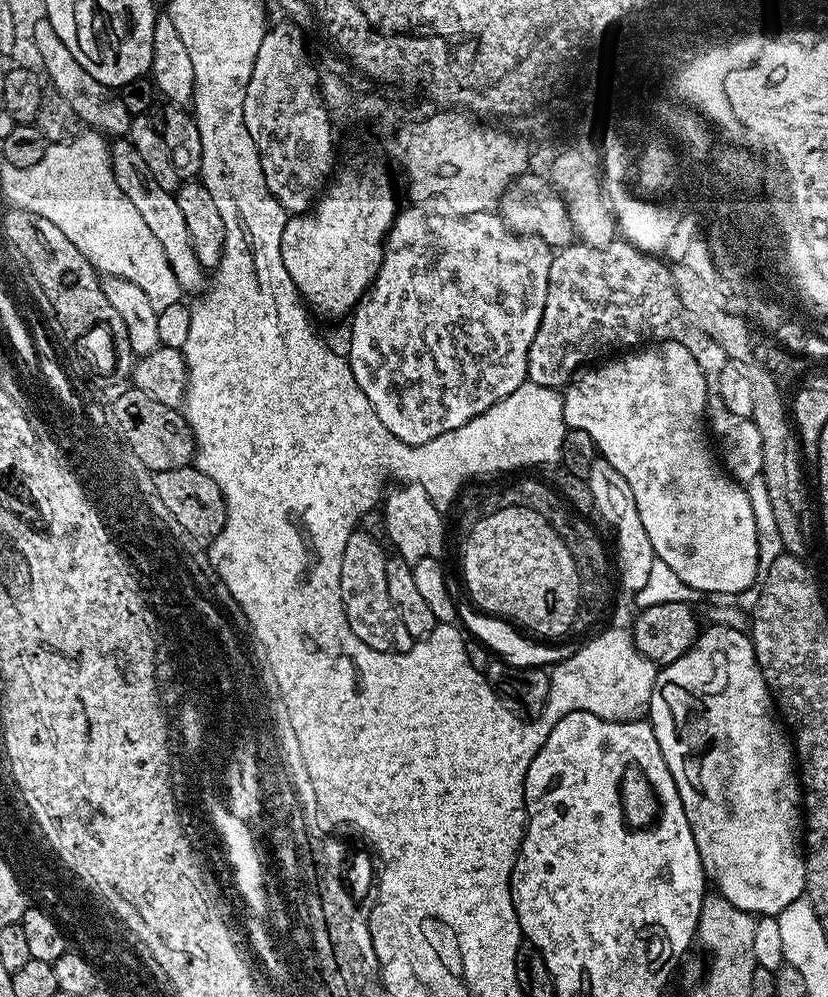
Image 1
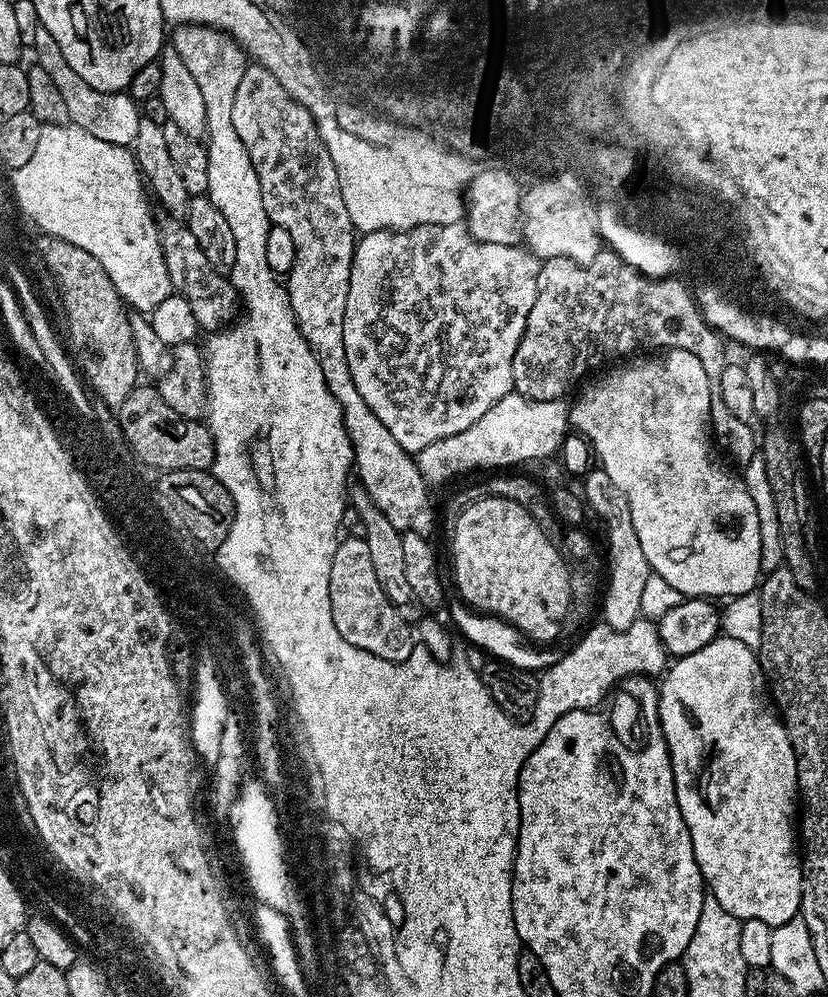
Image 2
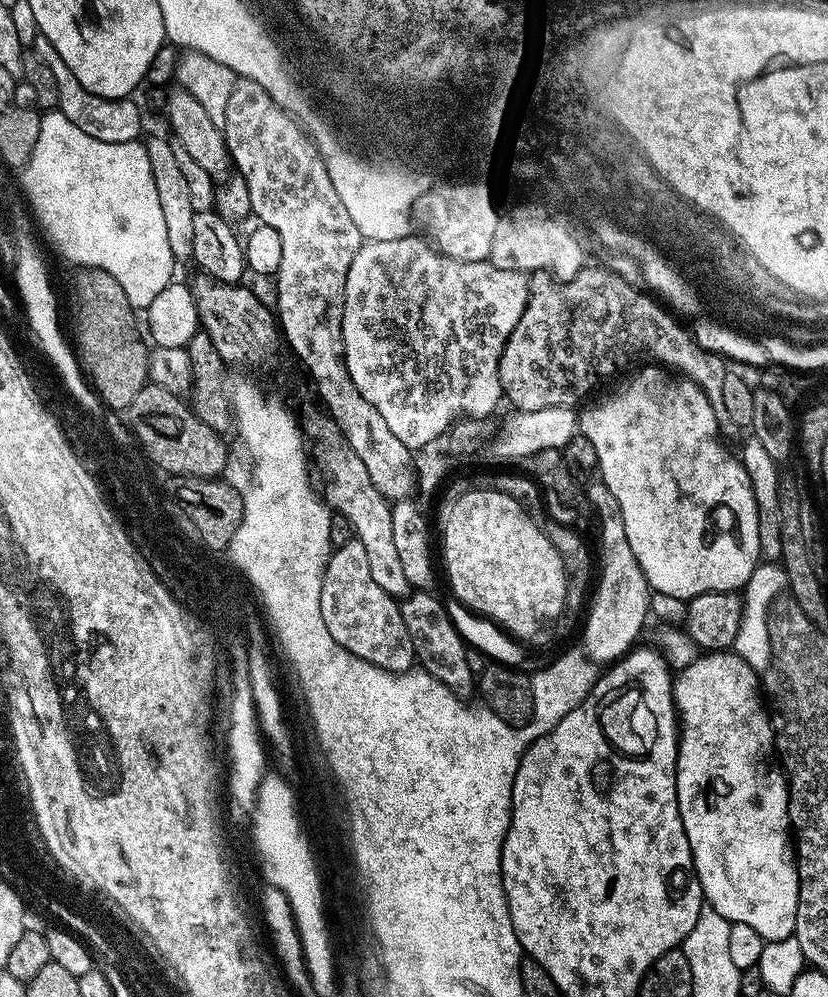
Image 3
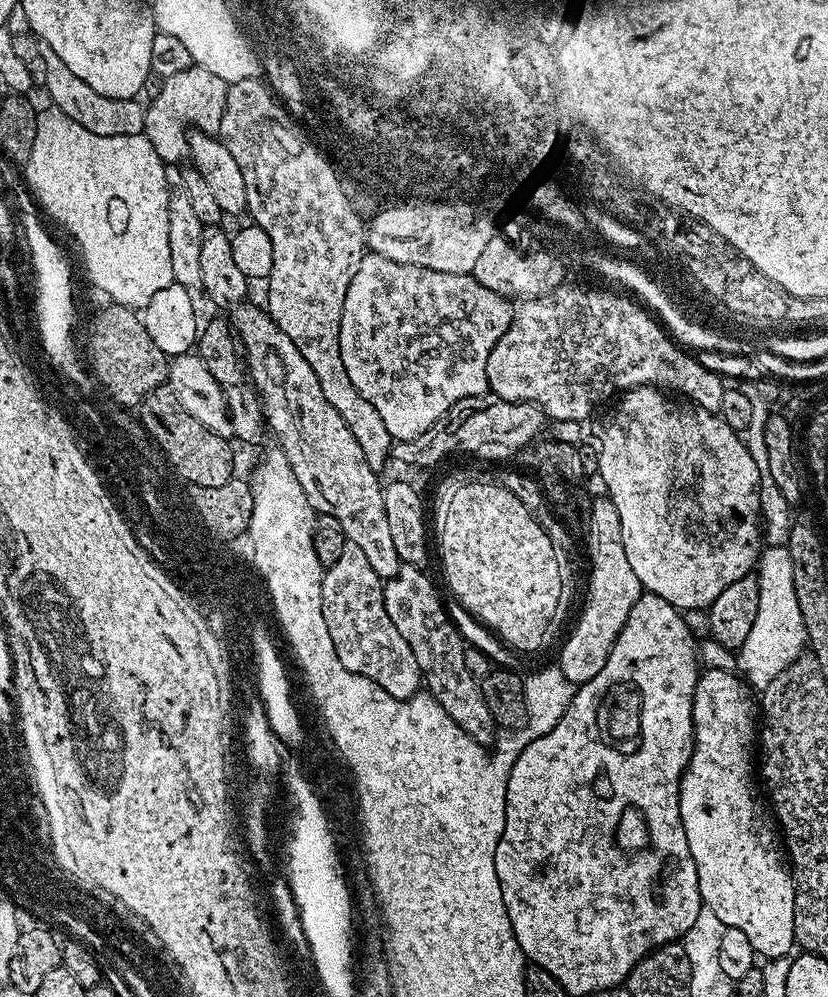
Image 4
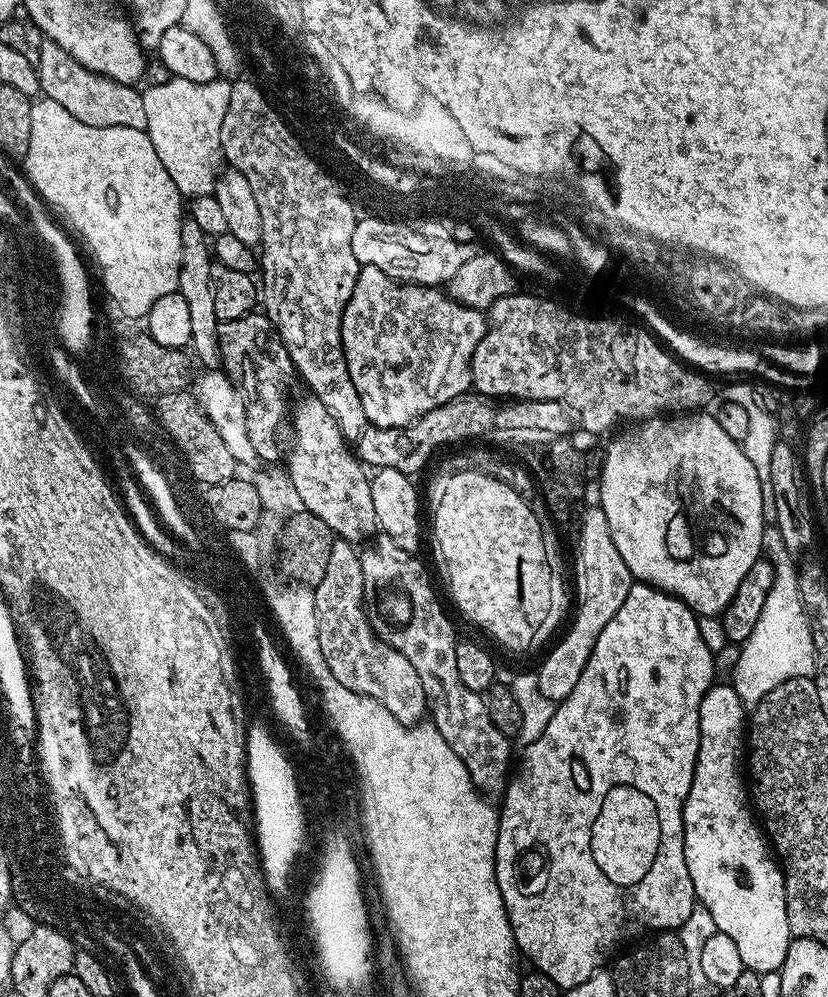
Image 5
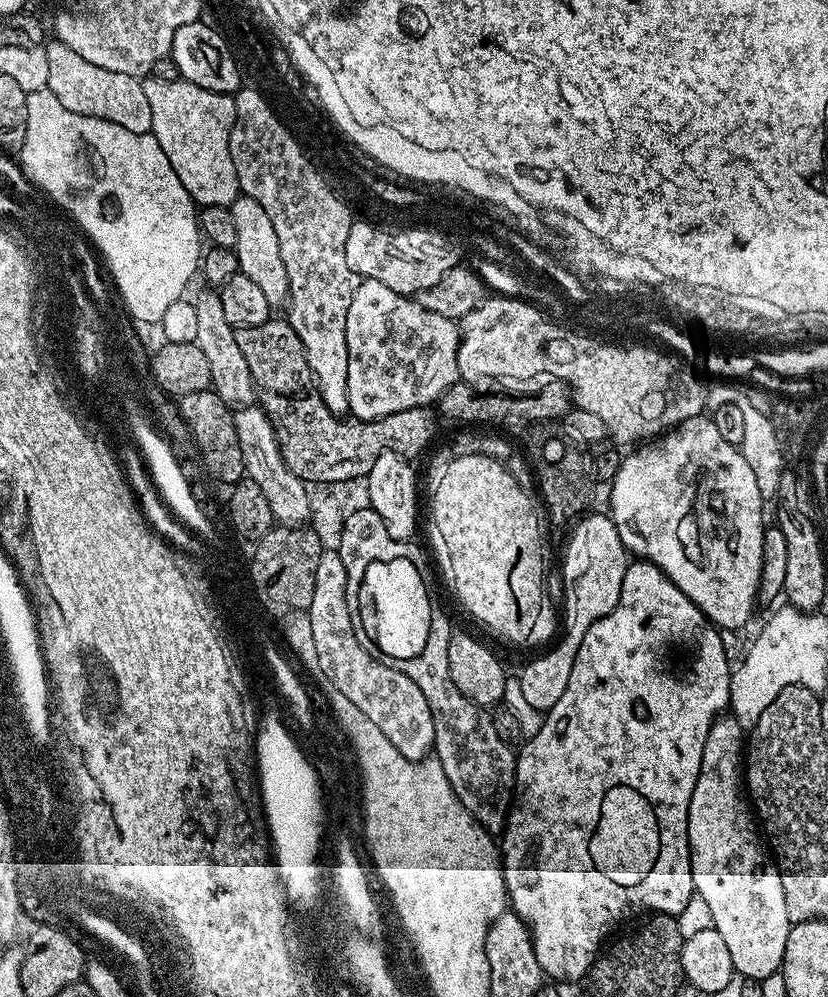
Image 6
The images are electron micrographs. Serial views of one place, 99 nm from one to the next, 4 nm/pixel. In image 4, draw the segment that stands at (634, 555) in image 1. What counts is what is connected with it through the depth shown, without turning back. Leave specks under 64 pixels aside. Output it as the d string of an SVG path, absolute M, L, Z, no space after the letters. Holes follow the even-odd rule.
M607 495L591 501L588 509L588 560L592 563L592 573L588 576L588 597L584 600L584 609L576 620L576 629L564 640L560 648L558 667L562 674L574 686L590 682L598 670L606 664L606 658L628 620L630 610L642 595L642 589L634 570L630 570L630 561L622 546L622 522L618 510Z

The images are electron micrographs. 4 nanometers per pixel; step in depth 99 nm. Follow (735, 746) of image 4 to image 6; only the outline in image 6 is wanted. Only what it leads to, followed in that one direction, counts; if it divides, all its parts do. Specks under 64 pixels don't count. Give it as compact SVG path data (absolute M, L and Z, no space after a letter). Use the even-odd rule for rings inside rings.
M731 714L717 715L702 746L702 766L698 770L694 794L690 798L688 845L692 851L692 887L695 895L701 896L710 905L712 926L726 941L726 950L730 950L730 962L734 962L740 976L761 981L781 971L790 925L786 914L786 894L782 894L780 871L762 843L757 821L746 799L746 788L742 783L742 765L745 760L745 729L740 727L740 723Z

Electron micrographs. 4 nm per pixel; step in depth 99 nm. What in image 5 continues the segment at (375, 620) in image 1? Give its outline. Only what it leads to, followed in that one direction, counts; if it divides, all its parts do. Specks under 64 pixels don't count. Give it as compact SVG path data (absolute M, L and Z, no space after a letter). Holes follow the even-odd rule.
M333 539L326 575L322 577L322 582L314 585L314 614L318 626L318 646L322 646L322 658L326 658L330 674L334 674L334 678L338 678L342 686L366 696L373 696L402 724L411 726L421 723L428 712L422 678L418 678L418 670L410 666L410 658L402 655L399 647L392 645L391 648L386 641L376 637L376 632L364 613L366 585L360 552L352 548L355 548L353 541Z

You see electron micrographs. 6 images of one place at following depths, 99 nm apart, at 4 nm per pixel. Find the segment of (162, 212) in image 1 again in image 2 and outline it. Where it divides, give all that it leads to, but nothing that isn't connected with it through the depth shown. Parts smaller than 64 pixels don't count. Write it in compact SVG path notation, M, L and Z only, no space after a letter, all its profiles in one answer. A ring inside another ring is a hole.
M164 214L159 217L158 227L170 282L173 289L190 302L197 329L204 331L205 328L205 333L211 334L233 323L238 312L238 293L231 279L225 273L213 270L206 254L202 254L202 246L198 246L198 238L190 234L187 223L171 214Z

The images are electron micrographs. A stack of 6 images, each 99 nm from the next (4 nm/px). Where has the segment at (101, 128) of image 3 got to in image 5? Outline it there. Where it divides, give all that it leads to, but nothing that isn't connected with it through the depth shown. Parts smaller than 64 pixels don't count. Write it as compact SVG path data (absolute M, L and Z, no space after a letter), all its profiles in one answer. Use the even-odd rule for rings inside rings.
M45 38L42 42L42 54L38 54L35 64L40 79L41 93L47 99L58 102L65 110L70 110L78 122L86 122L86 126L130 126L134 130L146 129L146 106L142 106L143 91L139 87L114 82L96 72L86 70L62 46Z

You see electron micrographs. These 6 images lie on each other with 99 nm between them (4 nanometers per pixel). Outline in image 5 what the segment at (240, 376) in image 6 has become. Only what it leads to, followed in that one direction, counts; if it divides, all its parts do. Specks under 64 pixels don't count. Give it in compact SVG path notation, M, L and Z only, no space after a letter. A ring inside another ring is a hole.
M185 218L182 222L182 262L178 270L178 290L182 298L186 298L186 307L190 313L190 348L195 359L204 363L208 370L221 367L220 347L218 346L218 326L221 320L214 314L214 290L210 270L214 263L213 249L210 247L209 237L198 227L198 222Z

